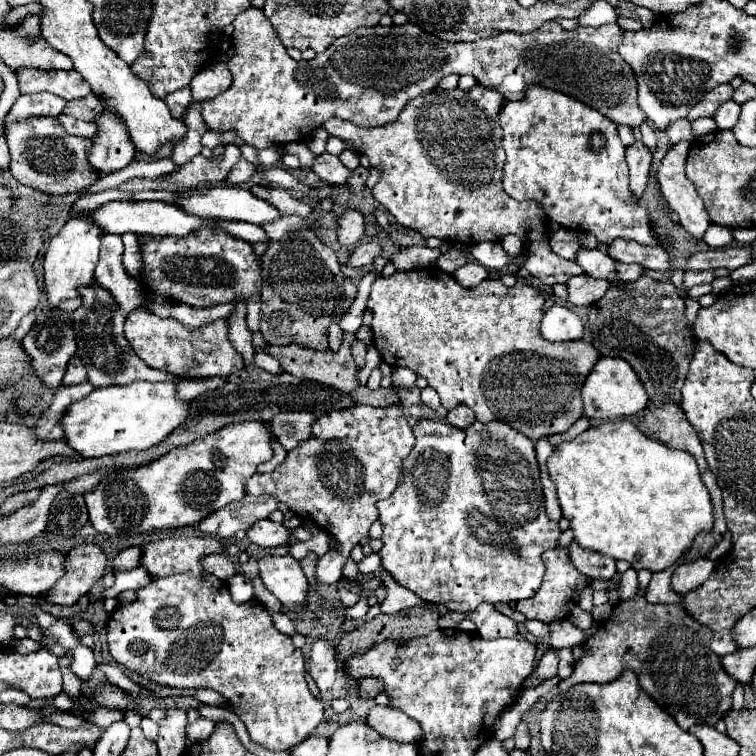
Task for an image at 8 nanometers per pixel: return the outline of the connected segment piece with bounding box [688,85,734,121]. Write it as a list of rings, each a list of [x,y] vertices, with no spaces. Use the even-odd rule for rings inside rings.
[[[720,85],[716,87],[714,91],[710,91],[702,101],[698,101],[690,113],[688,113],[688,121],[696,121],[700,117],[714,117],[714,113],[718,111],[718,107],[724,103],[724,101],[730,101],[732,99],[732,85]]]

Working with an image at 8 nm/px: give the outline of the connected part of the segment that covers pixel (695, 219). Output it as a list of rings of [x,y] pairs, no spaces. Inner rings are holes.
[[[680,141],[666,153],[658,169],[658,181],[664,199],[668,201],[670,209],[680,215],[684,229],[688,229],[688,233],[692,233],[696,239],[702,239],[712,223],[702,199],[698,197],[692,181],[688,181],[684,171],[688,147],[688,141]]]

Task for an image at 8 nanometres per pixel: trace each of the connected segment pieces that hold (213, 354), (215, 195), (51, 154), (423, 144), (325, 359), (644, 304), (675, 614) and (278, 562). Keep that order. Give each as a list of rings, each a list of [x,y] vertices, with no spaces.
[[[134,309],[126,317],[124,335],[130,341],[134,353],[144,363],[180,377],[228,377],[244,367],[242,355],[232,347],[228,339],[228,319],[216,319],[192,331],[172,317],[162,319],[146,309]]]
[[[210,187],[210,189],[194,189],[190,191],[190,197],[184,195],[176,201],[178,207],[182,207],[184,211],[192,213],[192,215],[200,215],[204,219],[236,219],[236,221],[248,221],[248,223],[268,223],[268,221],[276,221],[282,217],[282,213],[266,203],[264,199],[258,199],[256,195],[252,195],[248,189],[242,187]]]
[[[32,117],[18,121],[6,127],[4,131],[10,147],[10,173],[22,185],[28,185],[36,191],[48,195],[66,195],[80,193],[100,181],[100,173],[90,165],[90,147],[92,139],[82,139],[66,133],[56,117]]]
[[[472,87],[470,91],[430,91],[426,95],[410,101],[394,123],[362,129],[344,119],[328,119],[322,127],[344,141],[356,145],[358,153],[370,157],[370,165],[382,169],[382,179],[374,185],[372,195],[376,201],[390,211],[396,221],[404,227],[418,231],[422,237],[438,237],[442,241],[474,245],[478,241],[502,241],[506,235],[518,235],[524,243],[524,269],[538,277],[546,285],[566,283],[574,275],[582,275],[582,267],[574,261],[566,261],[554,251],[550,251],[550,227],[542,207],[534,201],[516,201],[506,191],[502,191],[502,169],[504,169],[504,147],[502,147],[502,127],[498,115],[502,111],[504,97],[486,87]]]
[[[344,333],[343,343],[338,353],[332,353],[332,351],[314,351],[314,349],[298,347],[298,345],[266,347],[266,351],[268,351],[270,355],[274,355],[274,357],[282,363],[282,369],[284,369],[286,373],[292,373],[292,375],[296,375],[296,377],[300,377],[300,379],[310,379],[310,381],[316,381],[316,383],[334,387],[334,389],[344,391],[344,393],[354,393],[354,391],[360,387],[358,367],[356,367],[354,359],[352,359],[351,353],[351,344],[355,338],[355,333]]]
[[[642,275],[634,283],[628,283],[628,291],[622,287],[610,287],[602,301],[590,307],[590,329],[594,333],[594,347],[608,357],[622,357],[630,363],[630,367],[638,373],[644,389],[648,393],[648,407],[644,409],[644,423],[650,433],[670,449],[682,449],[696,457],[700,467],[700,475],[714,505],[714,527],[712,531],[702,531],[694,543],[688,561],[694,557],[704,557],[726,533],[726,521],[722,515],[722,497],[716,487],[716,477],[708,469],[704,459],[702,443],[686,421],[684,411],[680,407],[682,385],[688,375],[690,359],[694,353],[694,333],[684,317],[684,301],[678,295],[676,287],[666,279],[652,279],[654,275]]]
[[[636,595],[634,599],[620,601],[618,605],[614,605],[610,619],[602,621],[598,625],[598,631],[582,643],[582,657],[576,661],[572,675],[560,681],[558,687],[560,691],[568,691],[578,683],[608,683],[622,675],[622,671],[630,669],[636,673],[640,687],[666,713],[670,713],[684,731],[698,723],[716,725],[716,721],[732,707],[730,699],[736,679],[726,675],[726,671],[720,665],[720,657],[714,655],[714,651],[710,651],[710,639],[712,631],[708,627],[702,627],[696,619],[690,619],[690,615],[686,615],[684,609],[676,605],[652,605],[642,595]]]
[[[264,557],[258,561],[258,573],[266,589],[272,591],[282,605],[300,611],[306,601],[306,575],[294,557]]]

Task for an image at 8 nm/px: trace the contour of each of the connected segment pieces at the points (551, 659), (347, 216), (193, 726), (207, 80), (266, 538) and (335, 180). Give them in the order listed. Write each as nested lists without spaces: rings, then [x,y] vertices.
[[[550,649],[548,653],[542,655],[538,667],[530,673],[530,677],[524,681],[522,689],[532,689],[532,687],[538,687],[540,683],[544,683],[546,679],[554,677],[556,675],[556,669],[558,669],[558,655],[556,655],[556,649]]]
[[[348,209],[338,219],[338,239],[344,247],[354,247],[364,233],[364,217],[356,209]]]
[[[200,717],[198,721],[190,723],[186,729],[188,729],[188,735],[190,735],[194,741],[208,739],[210,733],[212,733],[212,729],[214,729],[214,721],[210,721],[210,719],[206,719],[206,717]]]
[[[222,59],[212,67],[202,69],[190,83],[192,89],[192,101],[204,101],[204,99],[212,99],[218,93],[226,91],[226,87],[230,87],[230,69],[228,63]]]
[[[260,519],[246,531],[248,539],[260,547],[276,547],[288,543],[288,531],[282,523],[274,523],[270,519]]]
[[[322,153],[316,163],[312,165],[312,171],[316,175],[320,175],[324,181],[332,183],[332,185],[342,185],[352,177],[352,171],[346,169],[338,157],[330,155],[330,153]]]

